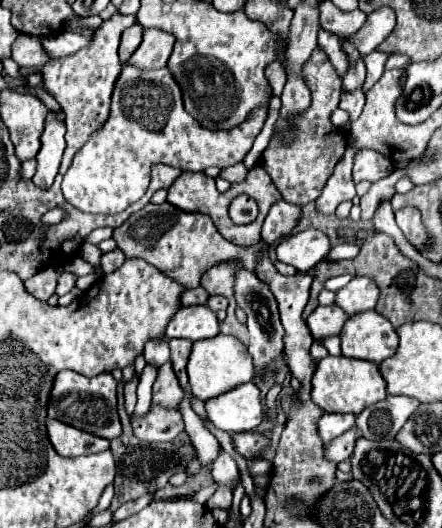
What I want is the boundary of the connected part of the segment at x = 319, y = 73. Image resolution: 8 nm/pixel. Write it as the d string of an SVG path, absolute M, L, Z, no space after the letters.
M319 49L313 51L311 59L305 63L303 77L307 87L311 89L311 107L305 111L305 117L297 119L297 127L301 131L301 137L297 137L297 145L293 149L281 149L275 143L271 143L269 149L263 151L261 165L271 175L271 181L283 195L283 199L291 205L307 205L309 201L315 201L321 195L321 189L325 187L329 175L333 173L333 167L345 153L347 137L345 133L331 123L331 113L339 107L339 91L341 91L341 79L337 73L333 73L333 65L329 65L329 59Z

